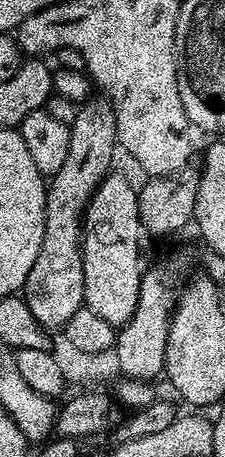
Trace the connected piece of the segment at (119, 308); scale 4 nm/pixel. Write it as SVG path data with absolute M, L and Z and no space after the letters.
M112 173L103 179L93 193L92 202L88 204L83 220L83 248L81 250L85 273L85 295L83 306L89 307L102 321L110 321L114 328L121 328L134 317L138 305L138 293L142 278L140 267L140 235L142 226L139 215L139 197L134 188L120 174Z

